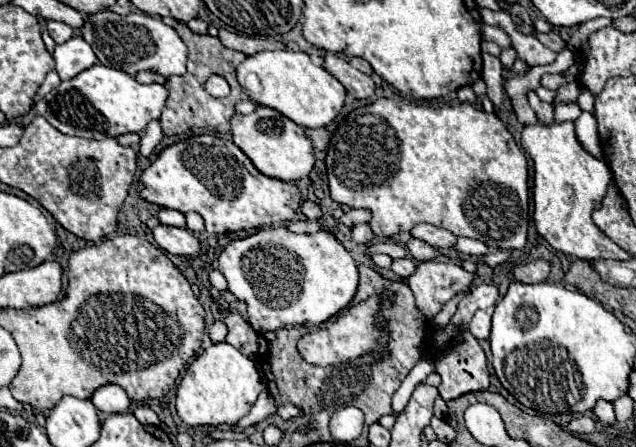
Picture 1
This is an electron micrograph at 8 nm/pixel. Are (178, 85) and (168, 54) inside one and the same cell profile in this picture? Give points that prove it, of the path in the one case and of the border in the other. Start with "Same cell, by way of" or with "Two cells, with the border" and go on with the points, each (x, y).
Two cells, with the border (135, 76), (141, 71), (159, 73), (167, 78), (170, 76), (183, 76), (186, 73), (189, 48), (183, 43), (175, 28)

